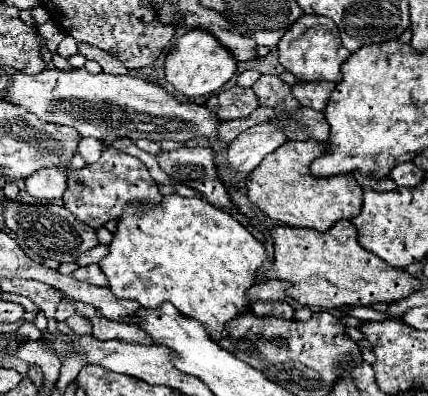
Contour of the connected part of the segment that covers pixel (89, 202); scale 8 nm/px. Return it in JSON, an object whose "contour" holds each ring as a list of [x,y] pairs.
{"contour":[[[109,150],[115,160],[115,170],[109,172],[91,172],[93,166],[87,166],[87,170],[71,172],[71,178],[67,178],[67,190],[63,194],[65,208],[75,214],[77,220],[85,222],[91,228],[101,228],[109,220],[117,220],[121,216],[123,206],[129,200],[143,200],[143,202],[159,202],[161,194],[157,190],[155,180],[151,178],[149,170],[139,158],[133,158],[129,154],[123,154],[119,150]]]}

